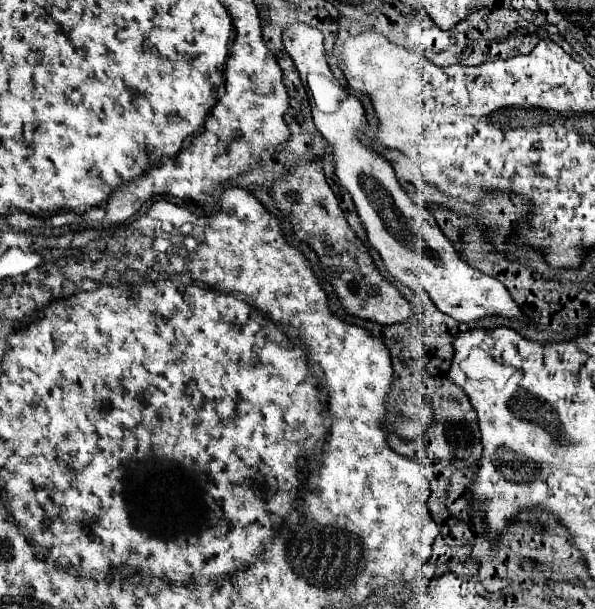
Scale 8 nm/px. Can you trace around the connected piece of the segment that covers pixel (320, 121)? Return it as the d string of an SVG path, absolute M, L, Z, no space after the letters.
M346 95L342 101L338 101L334 111L322 111L314 99L310 105L318 131L332 145L336 177L350 193L352 201L356 201L356 211L362 219L368 241L380 253L388 273L410 289L420 285L430 295L434 305L456 321L470 323L486 315L502 315L526 321L508 289L498 279L462 263L458 251L454 251L450 239L442 235L430 211L416 205L400 187L392 165L360 141L358 135L362 133L362 127L366 127L362 103L354 95Z

